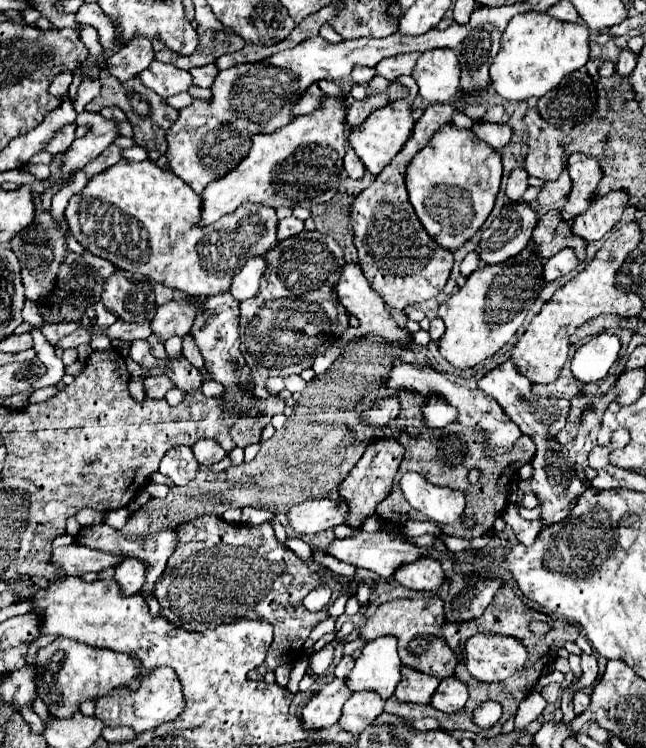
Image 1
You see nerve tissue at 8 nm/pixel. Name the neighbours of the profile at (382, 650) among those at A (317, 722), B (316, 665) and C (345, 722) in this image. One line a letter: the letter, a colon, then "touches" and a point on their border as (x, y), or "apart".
A: touches (346, 686)
B: apart
C: touches (371, 692)

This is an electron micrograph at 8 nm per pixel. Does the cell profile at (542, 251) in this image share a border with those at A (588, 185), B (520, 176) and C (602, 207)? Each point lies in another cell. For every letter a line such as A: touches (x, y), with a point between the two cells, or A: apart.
A: touches (562, 218)
B: apart
C: touches (575, 235)

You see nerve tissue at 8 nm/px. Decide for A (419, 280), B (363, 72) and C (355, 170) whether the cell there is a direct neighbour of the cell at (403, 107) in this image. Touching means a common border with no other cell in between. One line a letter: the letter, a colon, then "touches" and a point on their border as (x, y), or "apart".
A: touches (398, 152)
B: apart
C: touches (358, 156)

